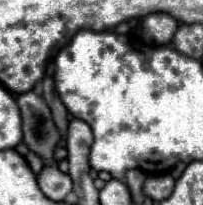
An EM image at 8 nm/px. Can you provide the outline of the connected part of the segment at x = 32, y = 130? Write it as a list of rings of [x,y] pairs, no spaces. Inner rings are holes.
[[[26,91],[16,97],[22,113],[24,143],[44,157],[44,163],[54,163],[54,149],[60,143],[60,133],[52,121],[46,101],[34,91]]]

